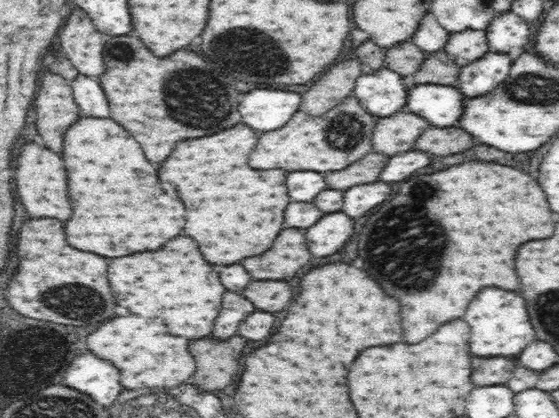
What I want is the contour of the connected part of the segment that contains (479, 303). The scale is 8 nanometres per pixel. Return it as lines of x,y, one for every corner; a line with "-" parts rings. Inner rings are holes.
482,289
482,293
478,293
478,297
474,297
474,301
468,305
464,321
468,321
472,335
470,335
470,353
478,355
478,357
518,357
522,353
522,349
526,345
530,345
532,341
536,341
536,333
530,325
528,313
526,313
526,301
524,297
520,297
514,291
506,291
506,289

